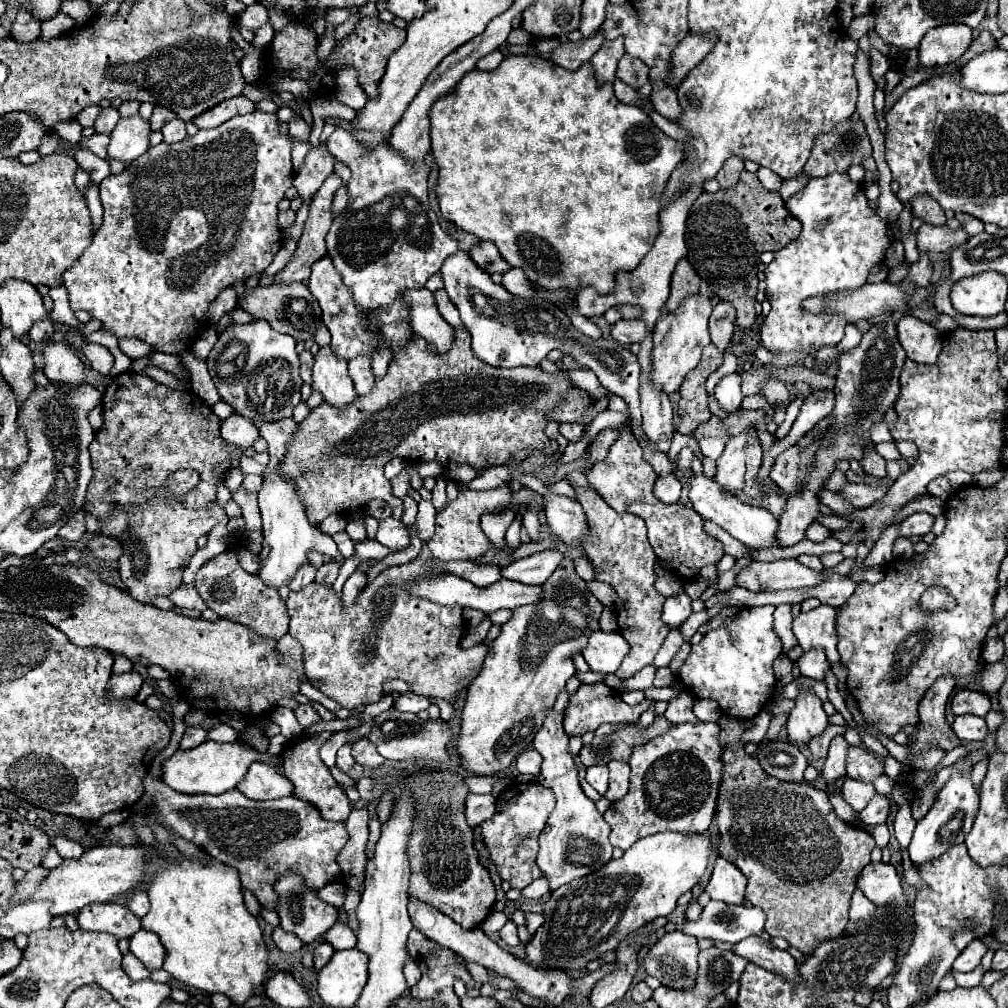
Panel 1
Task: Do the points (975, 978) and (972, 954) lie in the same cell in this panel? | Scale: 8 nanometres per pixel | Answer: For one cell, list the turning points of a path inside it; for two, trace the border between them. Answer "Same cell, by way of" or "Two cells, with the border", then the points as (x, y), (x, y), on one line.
Two cells, with the border (952, 970), (963, 973), (971, 972), (974, 971), (981, 964)

